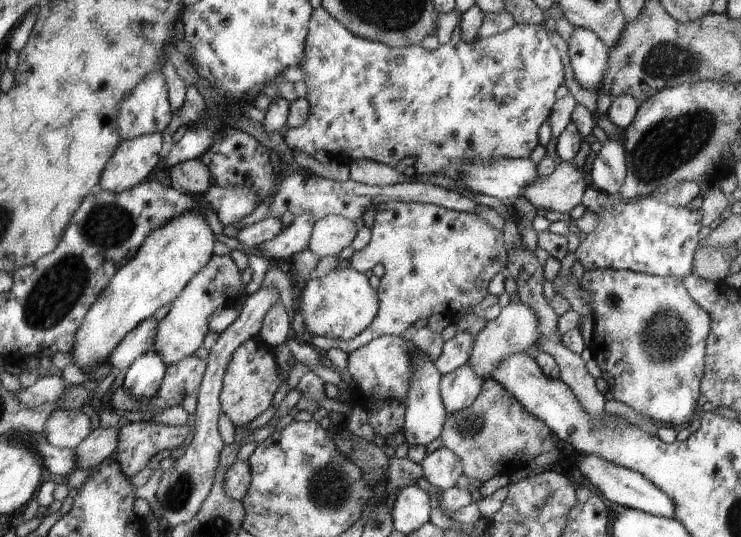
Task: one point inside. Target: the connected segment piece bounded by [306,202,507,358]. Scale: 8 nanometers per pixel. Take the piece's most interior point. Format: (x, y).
(437, 261)

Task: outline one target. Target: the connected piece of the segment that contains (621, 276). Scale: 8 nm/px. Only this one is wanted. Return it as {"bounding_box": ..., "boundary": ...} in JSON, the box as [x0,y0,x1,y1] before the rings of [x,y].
{"bounding_box":[579,268,710,426],"boundary":[[[597,268],[586,270],[580,280],[579,285],[582,290],[589,293],[589,300],[593,308],[593,331],[589,349],[591,350],[603,376],[609,381],[609,390],[615,400],[620,400],[633,408],[636,413],[648,416],[648,419],[656,422],[664,422],[668,426],[682,426],[690,423],[690,418],[694,416],[696,410],[696,400],[702,394],[702,376],[706,370],[707,346],[706,338],[710,332],[710,315],[700,308],[697,302],[688,294],[687,287],[678,277],[661,277],[658,275],[649,275],[646,273],[635,273],[632,271],[621,271],[616,269]]]}

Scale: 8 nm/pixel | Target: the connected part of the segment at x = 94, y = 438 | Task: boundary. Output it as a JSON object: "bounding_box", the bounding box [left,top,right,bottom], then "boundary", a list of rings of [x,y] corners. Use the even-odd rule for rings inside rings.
{"bounding_box":[73,426,119,470],"boundary":[[[119,426],[112,429],[98,427],[91,434],[73,448],[78,463],[76,468],[89,470],[100,464],[104,459],[115,455],[118,446]]]}

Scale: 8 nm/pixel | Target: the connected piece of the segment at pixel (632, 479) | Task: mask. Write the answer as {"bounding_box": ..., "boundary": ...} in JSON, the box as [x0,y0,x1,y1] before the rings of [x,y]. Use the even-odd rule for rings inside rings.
{"bounding_box":[575,455,675,519],"boundary":[[[596,455],[580,456],[576,461],[575,470],[586,476],[592,482],[592,486],[614,506],[638,509],[642,512],[668,517],[669,519],[675,516],[675,501],[671,496],[668,496],[663,489],[658,488],[651,480],[642,476],[639,472],[621,467]]]}

